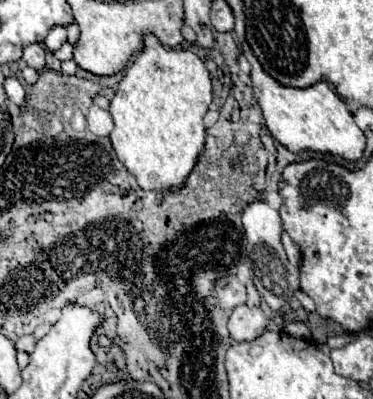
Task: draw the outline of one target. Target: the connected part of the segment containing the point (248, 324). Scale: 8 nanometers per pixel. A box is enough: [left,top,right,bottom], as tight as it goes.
[228,306,268,342]

